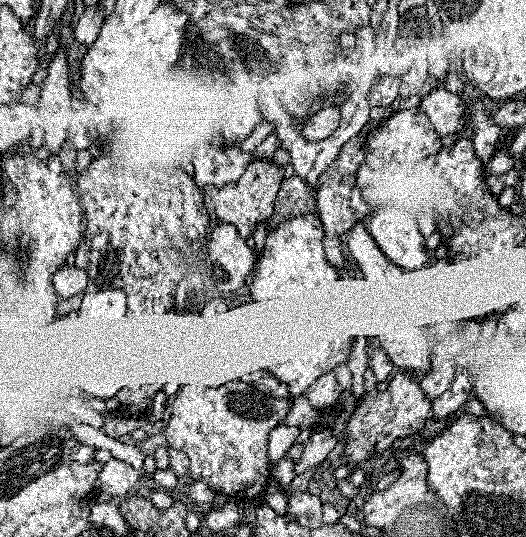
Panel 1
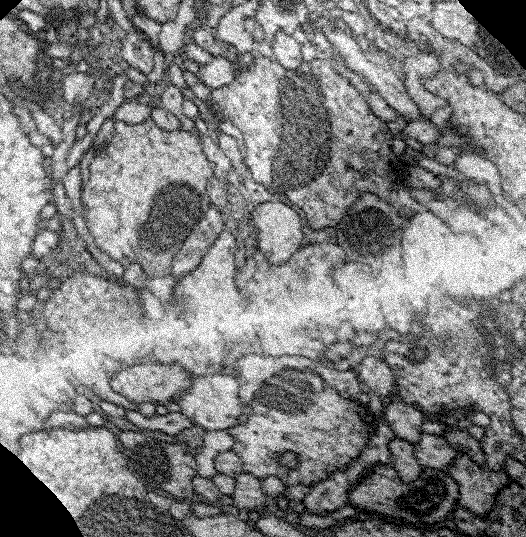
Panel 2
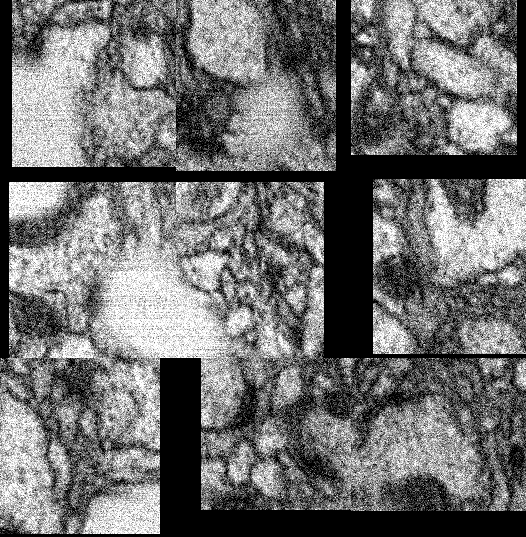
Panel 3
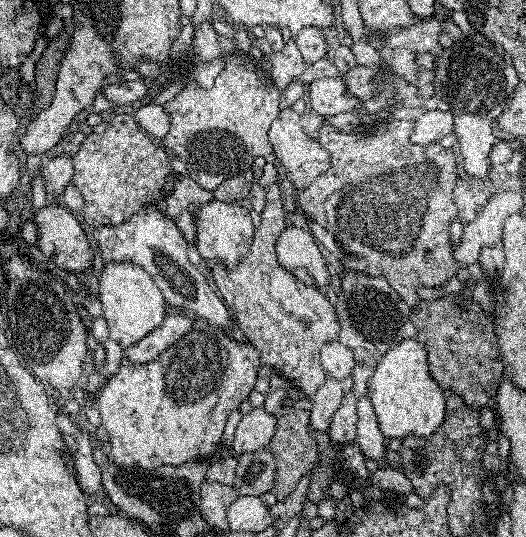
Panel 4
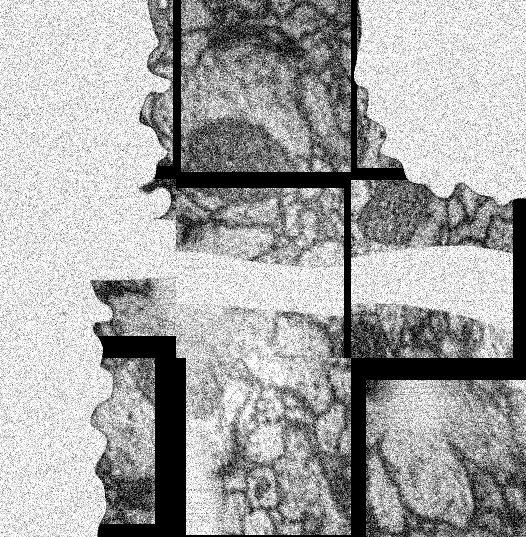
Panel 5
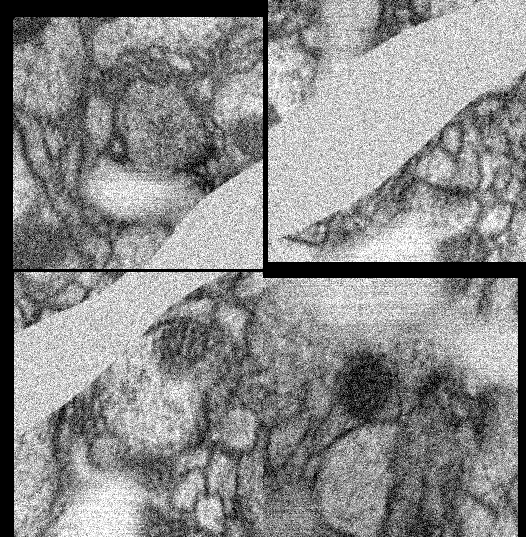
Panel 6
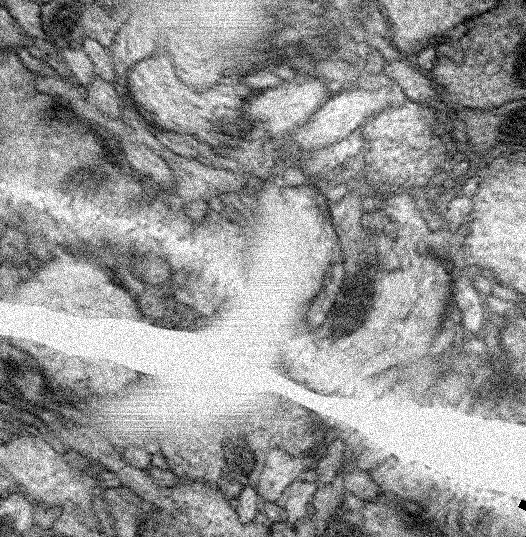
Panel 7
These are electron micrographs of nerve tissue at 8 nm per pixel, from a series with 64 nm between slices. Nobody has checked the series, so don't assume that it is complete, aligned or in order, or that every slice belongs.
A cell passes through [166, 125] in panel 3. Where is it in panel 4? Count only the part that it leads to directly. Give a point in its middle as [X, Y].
[338, 361]

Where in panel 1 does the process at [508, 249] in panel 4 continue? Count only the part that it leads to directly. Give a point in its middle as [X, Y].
[11, 58]

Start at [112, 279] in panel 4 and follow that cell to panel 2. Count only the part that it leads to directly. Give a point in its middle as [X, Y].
[211, 404]

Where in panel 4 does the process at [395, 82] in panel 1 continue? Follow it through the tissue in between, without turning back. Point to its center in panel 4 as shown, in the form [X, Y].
[255, 469]

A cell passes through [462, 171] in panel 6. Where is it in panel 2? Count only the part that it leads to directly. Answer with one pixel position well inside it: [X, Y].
[206, 39]

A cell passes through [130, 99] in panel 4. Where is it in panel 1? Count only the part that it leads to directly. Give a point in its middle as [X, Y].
[306, 510]

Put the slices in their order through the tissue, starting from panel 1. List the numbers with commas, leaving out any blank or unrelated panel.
1, 7, 3, 2, 6, 5, 4

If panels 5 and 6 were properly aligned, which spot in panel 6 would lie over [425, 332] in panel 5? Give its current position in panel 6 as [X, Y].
[438, 386]

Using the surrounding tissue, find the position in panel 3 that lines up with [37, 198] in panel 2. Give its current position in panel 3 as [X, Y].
[525, 239]

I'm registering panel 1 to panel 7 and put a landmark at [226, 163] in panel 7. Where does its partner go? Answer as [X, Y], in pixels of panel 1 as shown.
[333, 183]

